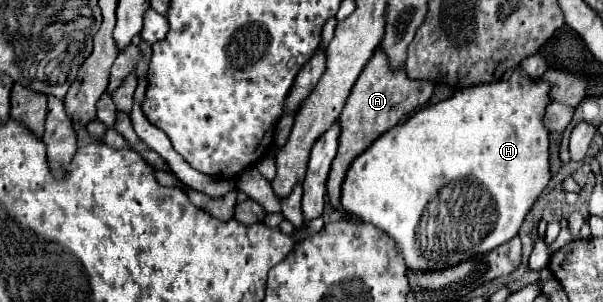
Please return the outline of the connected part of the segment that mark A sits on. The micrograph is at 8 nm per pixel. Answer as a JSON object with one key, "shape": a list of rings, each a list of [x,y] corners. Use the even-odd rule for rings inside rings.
{"shape":[[[378,47],[370,61],[366,63],[364,71],[356,79],[352,93],[344,105],[344,111],[340,115],[340,139],[338,139],[338,153],[332,163],[330,175],[328,175],[328,197],[330,203],[336,207],[336,199],[340,199],[340,183],[344,179],[344,171],[348,171],[348,163],[360,155],[360,151],[366,151],[384,131],[392,129],[412,113],[416,113],[416,107],[422,107],[428,103],[428,99],[434,93],[432,81],[418,81],[408,79],[404,67],[394,69],[388,61],[388,55]]]}

